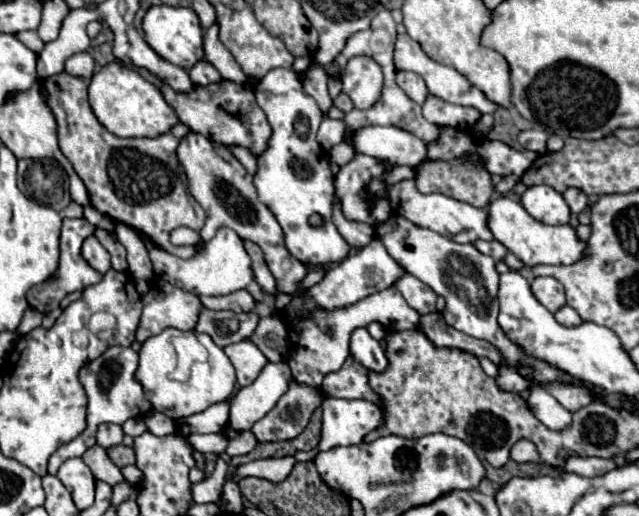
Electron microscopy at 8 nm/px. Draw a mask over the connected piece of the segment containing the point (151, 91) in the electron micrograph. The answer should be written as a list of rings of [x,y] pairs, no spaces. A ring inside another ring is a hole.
[[[112,61],[100,67],[88,85],[88,99],[96,119],[116,137],[156,137],[168,133],[178,123],[176,113],[164,101],[162,91],[150,81],[142,79],[136,71]]]

